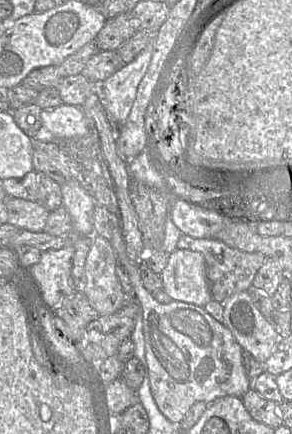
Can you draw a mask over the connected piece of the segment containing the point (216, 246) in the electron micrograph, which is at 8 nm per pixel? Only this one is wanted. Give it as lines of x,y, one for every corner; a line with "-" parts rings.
182,234
177,243
178,249
187,249
201,253
206,263
206,273
212,298
223,303
235,293
248,291
257,271
266,261
262,253
248,253
226,245
218,239
199,239

